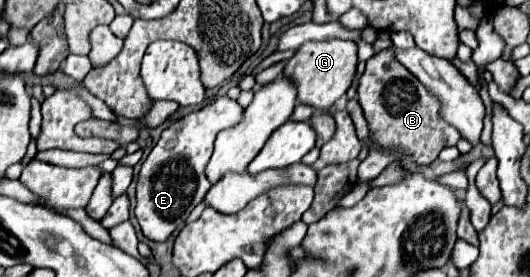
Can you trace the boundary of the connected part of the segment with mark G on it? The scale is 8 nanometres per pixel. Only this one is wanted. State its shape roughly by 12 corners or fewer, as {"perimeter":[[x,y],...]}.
{"perimeter":[[352,40],[306,42],[284,66],[298,102],[330,110],[356,72]]}

